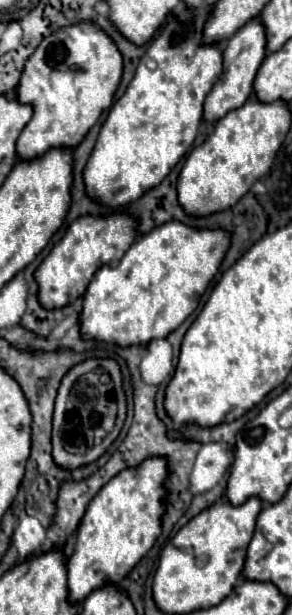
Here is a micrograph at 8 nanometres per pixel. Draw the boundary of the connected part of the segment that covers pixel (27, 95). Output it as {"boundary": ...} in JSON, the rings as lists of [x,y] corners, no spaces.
{"boundary":[[[79,23],[71,27],[57,29],[49,37],[45,37],[37,51],[27,59],[23,75],[17,85],[17,99],[19,103],[29,103],[33,107],[33,119],[29,125],[21,131],[17,139],[17,159],[19,161],[33,161],[41,155],[45,155],[51,147],[77,147],[87,131],[97,123],[101,113],[113,105],[115,89],[121,81],[123,73],[123,61],[121,53],[115,47],[115,43],[93,23]]]}

